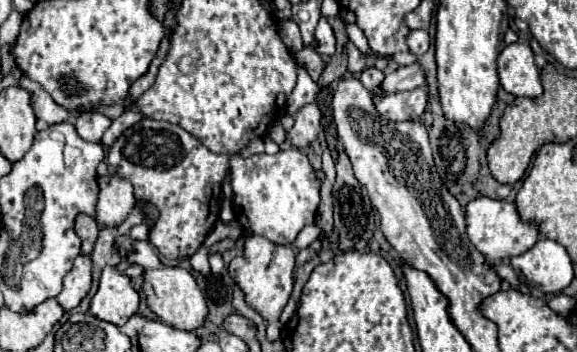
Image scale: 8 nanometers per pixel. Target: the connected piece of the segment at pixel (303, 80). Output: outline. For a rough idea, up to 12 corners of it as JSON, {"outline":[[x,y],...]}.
{"outline":[[299,67],[297,85],[287,99],[287,111],[313,103],[317,83]]}

